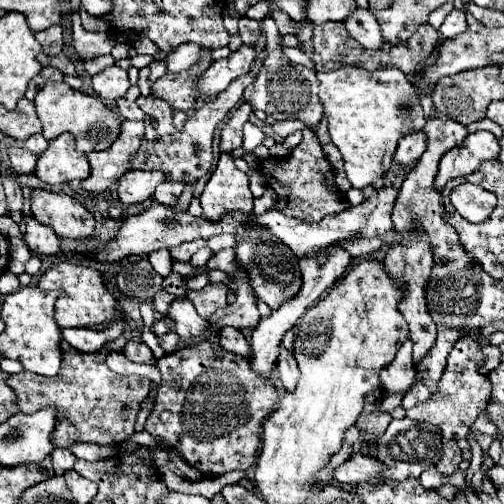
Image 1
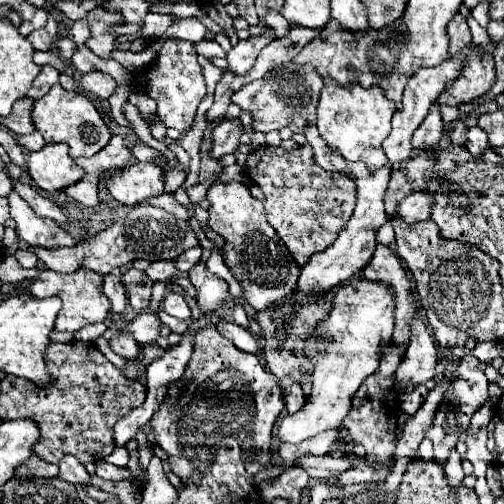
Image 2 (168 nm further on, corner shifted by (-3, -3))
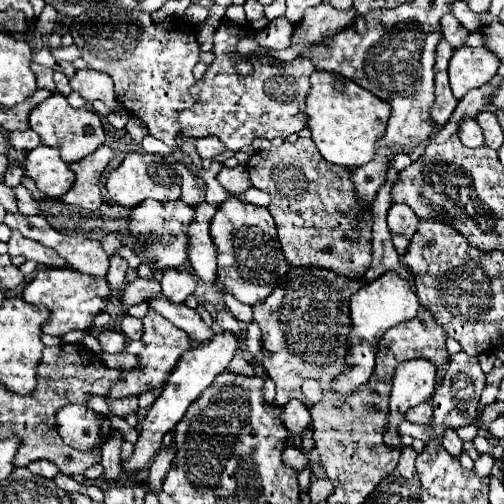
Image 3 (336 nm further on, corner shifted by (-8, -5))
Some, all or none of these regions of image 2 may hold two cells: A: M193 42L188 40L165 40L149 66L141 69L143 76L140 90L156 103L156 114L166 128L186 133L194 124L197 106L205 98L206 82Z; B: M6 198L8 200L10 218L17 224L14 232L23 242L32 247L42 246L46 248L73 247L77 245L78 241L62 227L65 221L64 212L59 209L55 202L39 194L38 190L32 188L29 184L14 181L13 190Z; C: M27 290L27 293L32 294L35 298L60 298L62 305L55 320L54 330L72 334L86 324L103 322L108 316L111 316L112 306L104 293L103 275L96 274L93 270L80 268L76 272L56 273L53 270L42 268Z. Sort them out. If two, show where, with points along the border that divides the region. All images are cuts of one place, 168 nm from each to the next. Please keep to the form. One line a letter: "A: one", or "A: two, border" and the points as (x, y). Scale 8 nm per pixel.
A: one
B: two, border (14, 189), (38, 215), (50, 217), (61, 225)
C: one

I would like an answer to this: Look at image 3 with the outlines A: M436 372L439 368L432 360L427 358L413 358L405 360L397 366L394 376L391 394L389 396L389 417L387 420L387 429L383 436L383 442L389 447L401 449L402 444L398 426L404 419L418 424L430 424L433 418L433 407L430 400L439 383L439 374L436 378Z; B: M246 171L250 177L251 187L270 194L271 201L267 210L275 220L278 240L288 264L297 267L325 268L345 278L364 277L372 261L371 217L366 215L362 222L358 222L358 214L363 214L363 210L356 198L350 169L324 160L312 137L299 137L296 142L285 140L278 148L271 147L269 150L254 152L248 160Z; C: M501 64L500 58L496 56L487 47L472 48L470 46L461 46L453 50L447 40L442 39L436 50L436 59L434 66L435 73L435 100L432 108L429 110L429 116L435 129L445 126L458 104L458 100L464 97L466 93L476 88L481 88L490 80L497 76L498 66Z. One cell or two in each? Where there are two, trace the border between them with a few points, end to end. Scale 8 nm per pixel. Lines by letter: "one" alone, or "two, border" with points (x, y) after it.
A: two, border (429, 401), (421, 401), (411, 407), (405, 413), (405, 418)
B: one
C: two, border (454, 50), (449, 58), (447, 72), (451, 92), (457, 100)

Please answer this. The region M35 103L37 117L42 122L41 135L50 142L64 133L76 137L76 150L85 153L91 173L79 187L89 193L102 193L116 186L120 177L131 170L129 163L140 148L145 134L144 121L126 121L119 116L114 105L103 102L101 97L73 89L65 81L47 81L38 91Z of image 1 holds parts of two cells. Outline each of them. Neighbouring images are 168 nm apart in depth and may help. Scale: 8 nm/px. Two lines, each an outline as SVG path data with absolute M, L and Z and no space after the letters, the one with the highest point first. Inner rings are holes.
M47 81L38 91L35 103L37 117L42 122L41 135L50 142L64 133L76 137L76 150L79 153L91 153L108 149L120 136L122 118L114 105L103 102L101 97L73 89L65 81Z
M122 120L120 136L104 151L87 153L91 173L79 187L89 193L102 193L116 186L120 177L131 170L129 163L140 148L145 134L144 121Z

